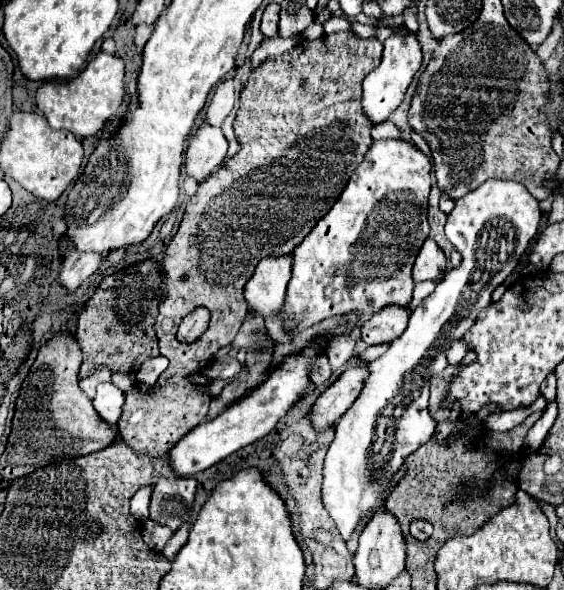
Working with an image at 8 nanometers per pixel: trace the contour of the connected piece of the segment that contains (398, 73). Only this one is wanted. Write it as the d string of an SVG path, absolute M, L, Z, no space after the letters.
M393 33L385 41L383 47L385 49L383 49L381 63L363 81L363 101L361 101L361 105L363 105L365 117L369 117L371 125L379 125L379 123L389 119L389 115L397 109L397 105L401 105L407 87L411 85L415 73L421 67L421 47L419 47L415 33L409 33L407 37Z

